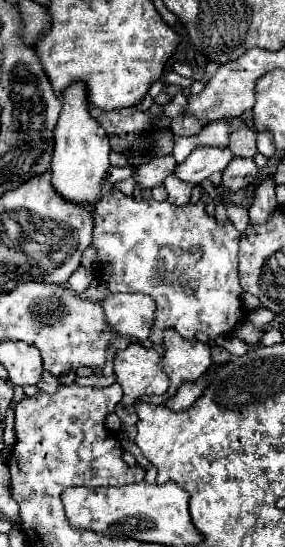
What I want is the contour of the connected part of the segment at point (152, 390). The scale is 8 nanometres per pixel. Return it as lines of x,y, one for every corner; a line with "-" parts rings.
131,342
125,350
119,350
115,354
115,378
117,378
117,384
123,388
123,398
115,406
115,414
121,418
125,428
135,426
135,422
137,422
135,410
133,410
133,404
137,398
141,398
145,394
147,396
163,396
169,388
169,376
161,368
161,356
155,350
143,348
139,342

